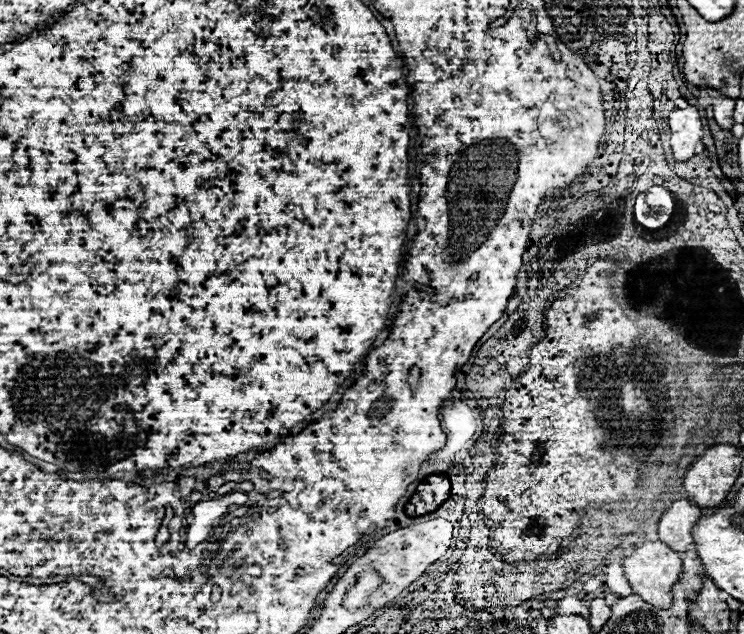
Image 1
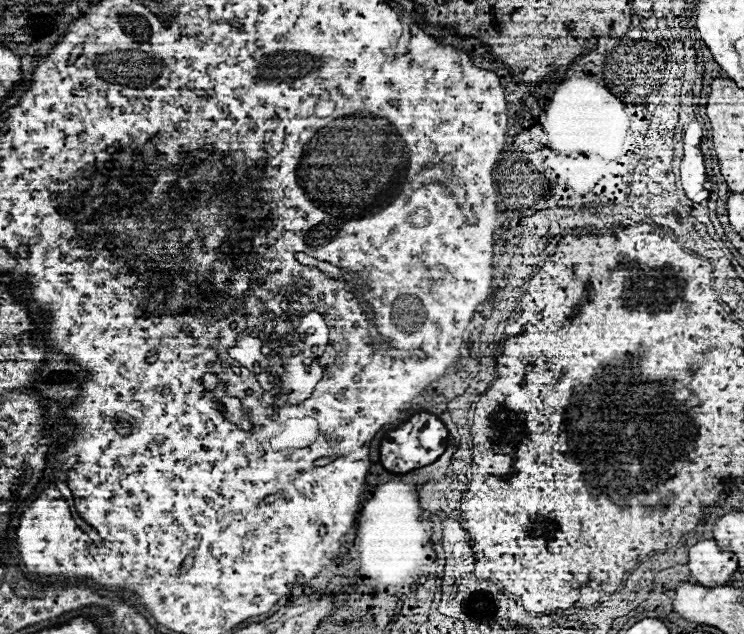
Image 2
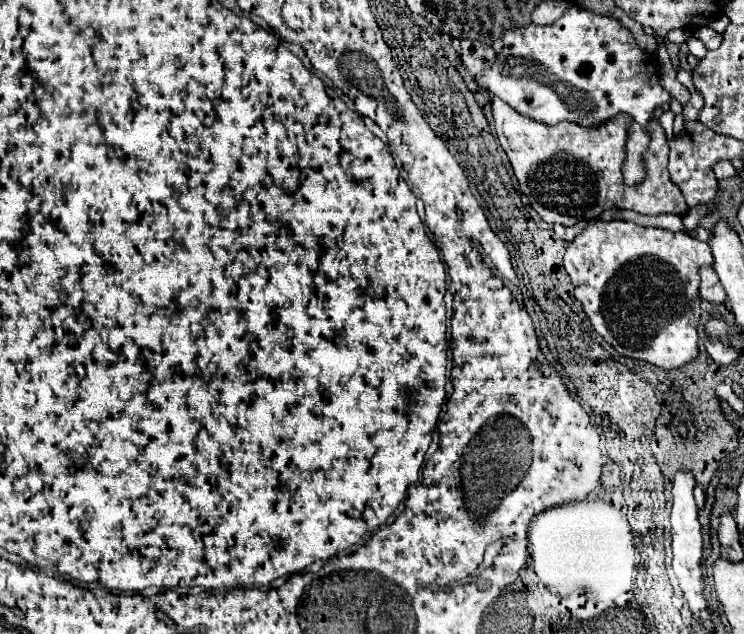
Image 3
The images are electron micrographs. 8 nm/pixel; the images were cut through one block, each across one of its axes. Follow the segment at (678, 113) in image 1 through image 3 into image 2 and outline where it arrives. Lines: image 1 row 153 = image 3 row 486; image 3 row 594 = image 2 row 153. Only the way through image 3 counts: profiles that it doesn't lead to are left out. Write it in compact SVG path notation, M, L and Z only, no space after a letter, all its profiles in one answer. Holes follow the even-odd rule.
M684 146L680 174L682 174L682 186L688 198L694 198L700 190L704 190L704 182L708 180L708 176L706 176L706 166L704 166L704 154L700 148Z

